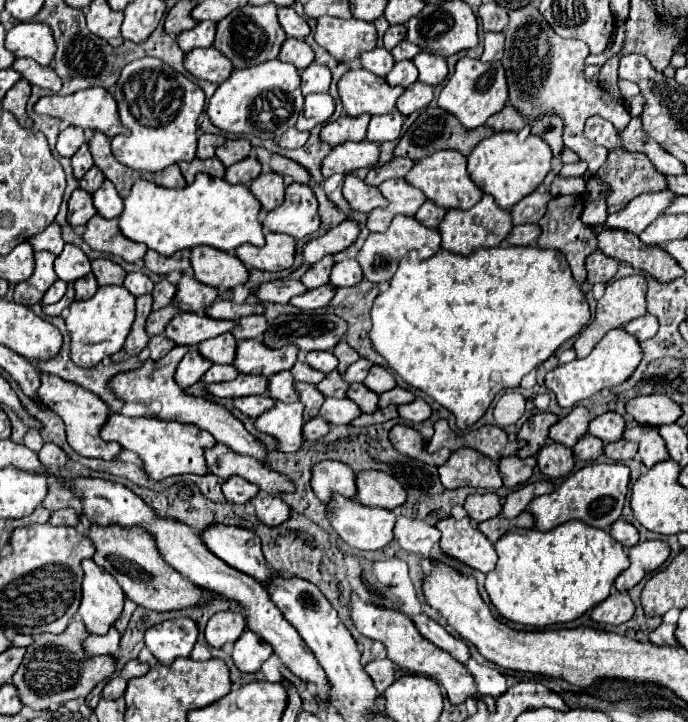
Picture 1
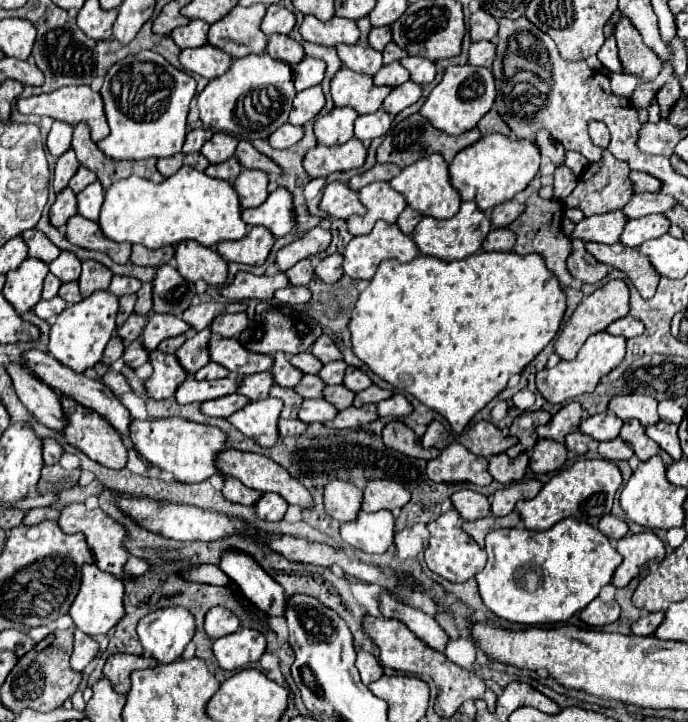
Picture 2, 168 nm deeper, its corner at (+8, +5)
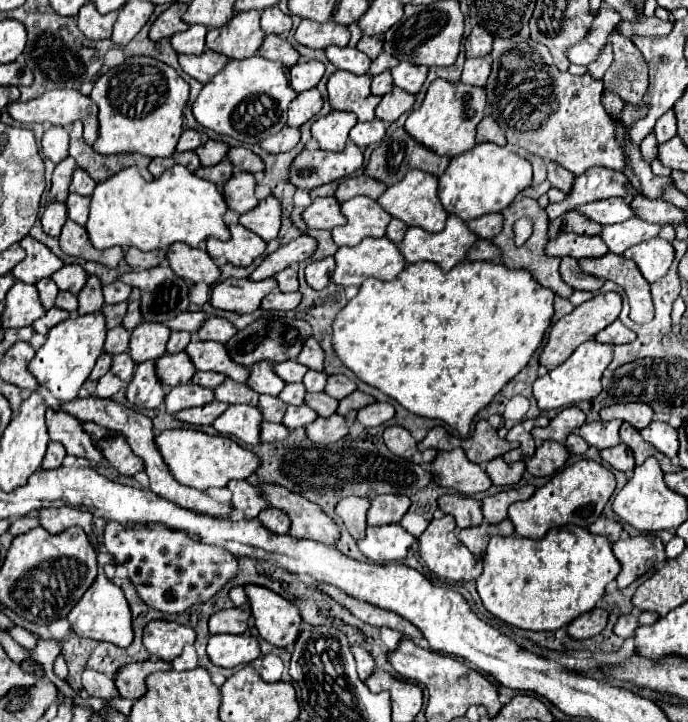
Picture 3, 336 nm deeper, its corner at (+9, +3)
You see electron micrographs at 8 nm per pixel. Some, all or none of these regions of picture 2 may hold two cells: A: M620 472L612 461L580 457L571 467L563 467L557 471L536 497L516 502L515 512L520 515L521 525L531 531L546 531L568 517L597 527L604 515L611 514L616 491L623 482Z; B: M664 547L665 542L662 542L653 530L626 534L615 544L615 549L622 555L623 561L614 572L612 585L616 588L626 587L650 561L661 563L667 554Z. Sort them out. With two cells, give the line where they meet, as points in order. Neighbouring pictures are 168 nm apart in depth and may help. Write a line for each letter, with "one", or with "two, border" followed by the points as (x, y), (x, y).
A: one
B: one

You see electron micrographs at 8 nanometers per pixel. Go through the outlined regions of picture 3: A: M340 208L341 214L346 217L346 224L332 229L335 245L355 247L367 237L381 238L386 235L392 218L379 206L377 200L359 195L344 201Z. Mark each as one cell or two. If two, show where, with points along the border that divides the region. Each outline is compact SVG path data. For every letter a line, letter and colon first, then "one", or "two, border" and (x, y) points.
A: one

